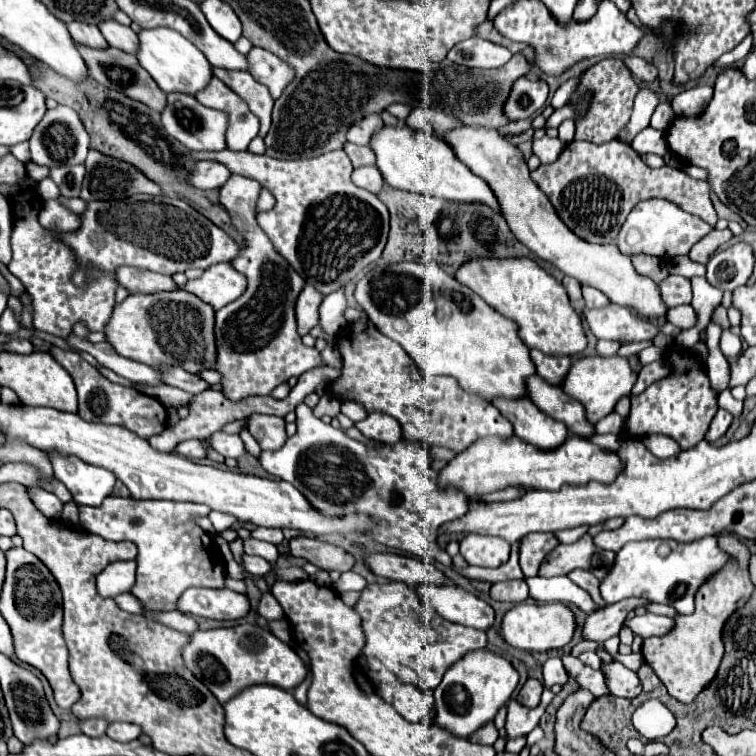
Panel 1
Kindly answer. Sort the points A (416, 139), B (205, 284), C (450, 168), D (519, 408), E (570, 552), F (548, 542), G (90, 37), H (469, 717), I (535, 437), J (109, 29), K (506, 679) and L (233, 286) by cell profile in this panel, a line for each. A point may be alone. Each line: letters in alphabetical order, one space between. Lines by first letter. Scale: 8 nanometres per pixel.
A C
B L
D I
E
F
G
H K
J

